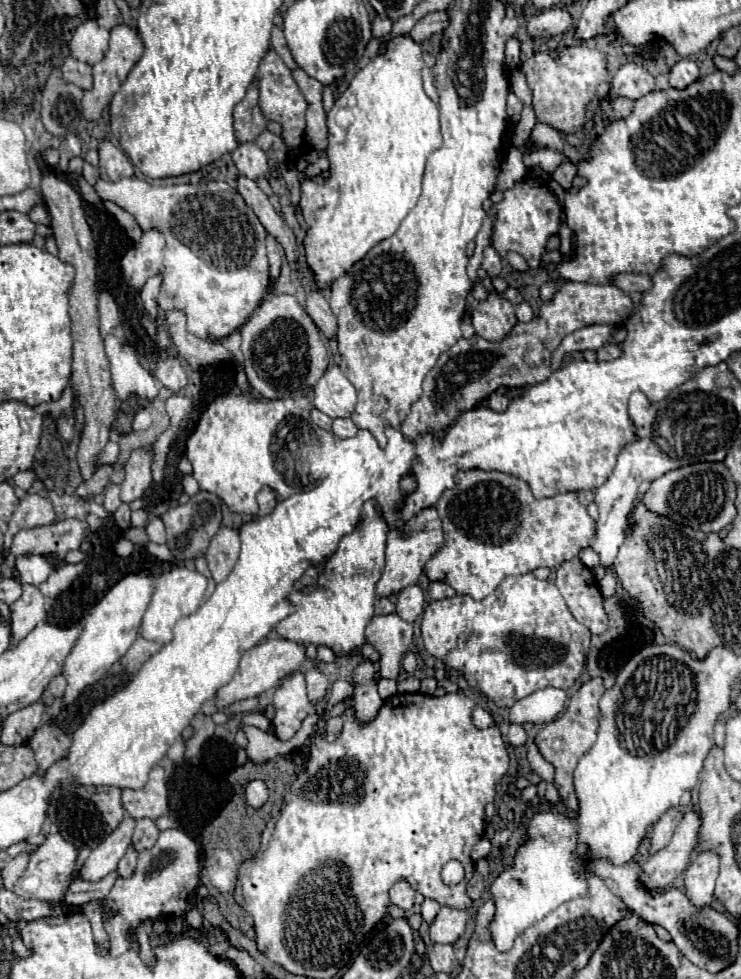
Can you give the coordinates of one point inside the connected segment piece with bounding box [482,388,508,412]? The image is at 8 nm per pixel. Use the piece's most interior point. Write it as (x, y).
(497, 401)

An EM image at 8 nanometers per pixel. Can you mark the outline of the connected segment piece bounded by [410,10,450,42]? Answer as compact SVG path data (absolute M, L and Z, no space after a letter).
M442 10L442 12L430 12L430 14L426 14L426 16L410 30L410 36L412 36L414 40L422 42L422 40L430 38L432 34L442 32L444 28L448 28L448 24L450 24L450 16L448 16L446 10Z

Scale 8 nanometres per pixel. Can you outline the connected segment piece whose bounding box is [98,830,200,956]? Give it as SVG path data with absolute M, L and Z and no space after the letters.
M182 830L160 832L160 838L154 848L138 854L136 874L132 878L118 878L110 894L104 898L104 912L114 910L118 914L114 914L112 918L104 916L104 928L110 936L110 948L98 952L120 956L130 948L130 942L126 940L128 928L136 928L144 920L154 920L168 914L182 914L186 910L186 894L190 894L200 884L198 874L198 844Z

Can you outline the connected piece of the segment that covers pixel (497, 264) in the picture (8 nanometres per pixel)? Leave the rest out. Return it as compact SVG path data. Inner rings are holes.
M488 246L484 250L484 260L482 260L482 268L488 272L490 278L496 278L502 270L502 262L500 262L500 256L494 252L492 246Z

